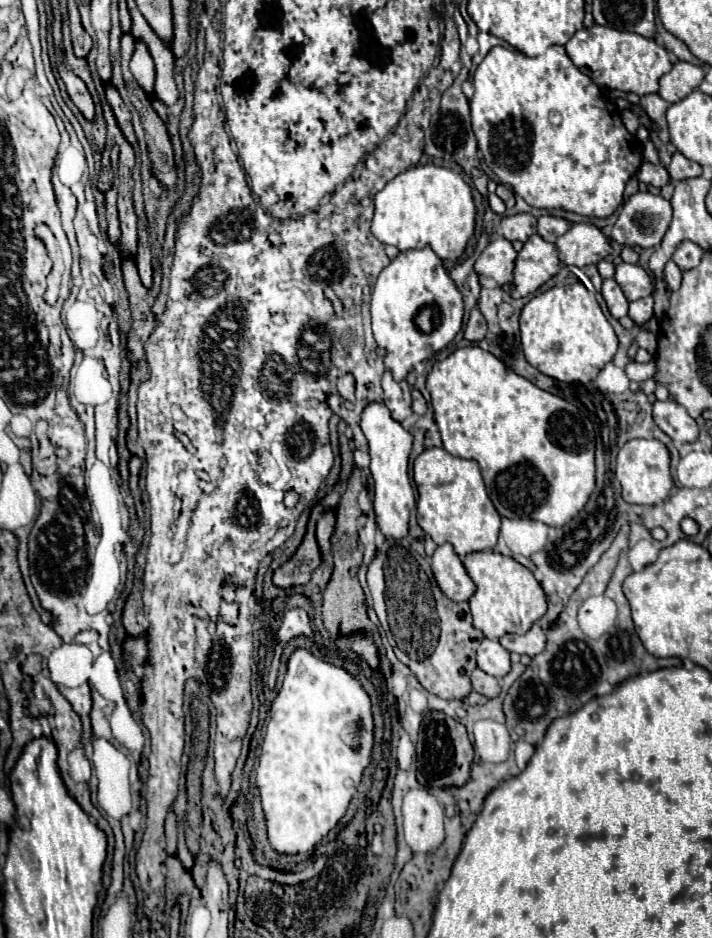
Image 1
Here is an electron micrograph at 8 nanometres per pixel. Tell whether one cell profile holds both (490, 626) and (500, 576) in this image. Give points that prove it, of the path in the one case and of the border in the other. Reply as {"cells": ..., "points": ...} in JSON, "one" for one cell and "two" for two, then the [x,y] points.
{"cells":"one","points":[[485,609]]}

